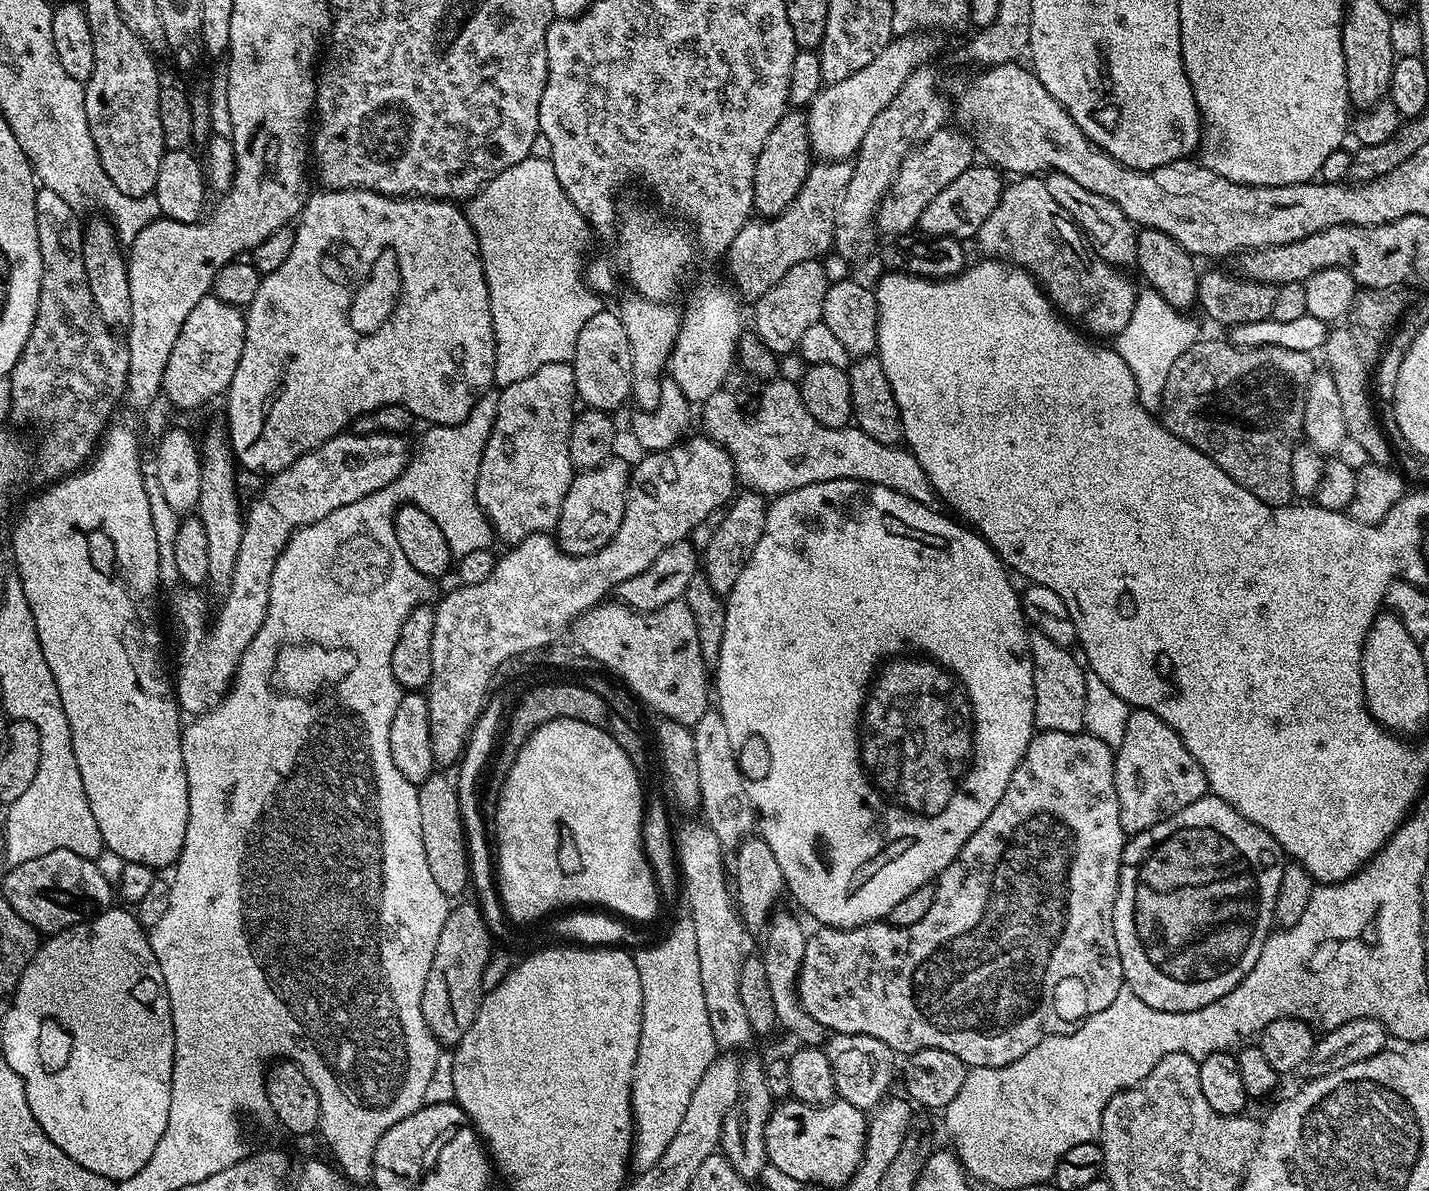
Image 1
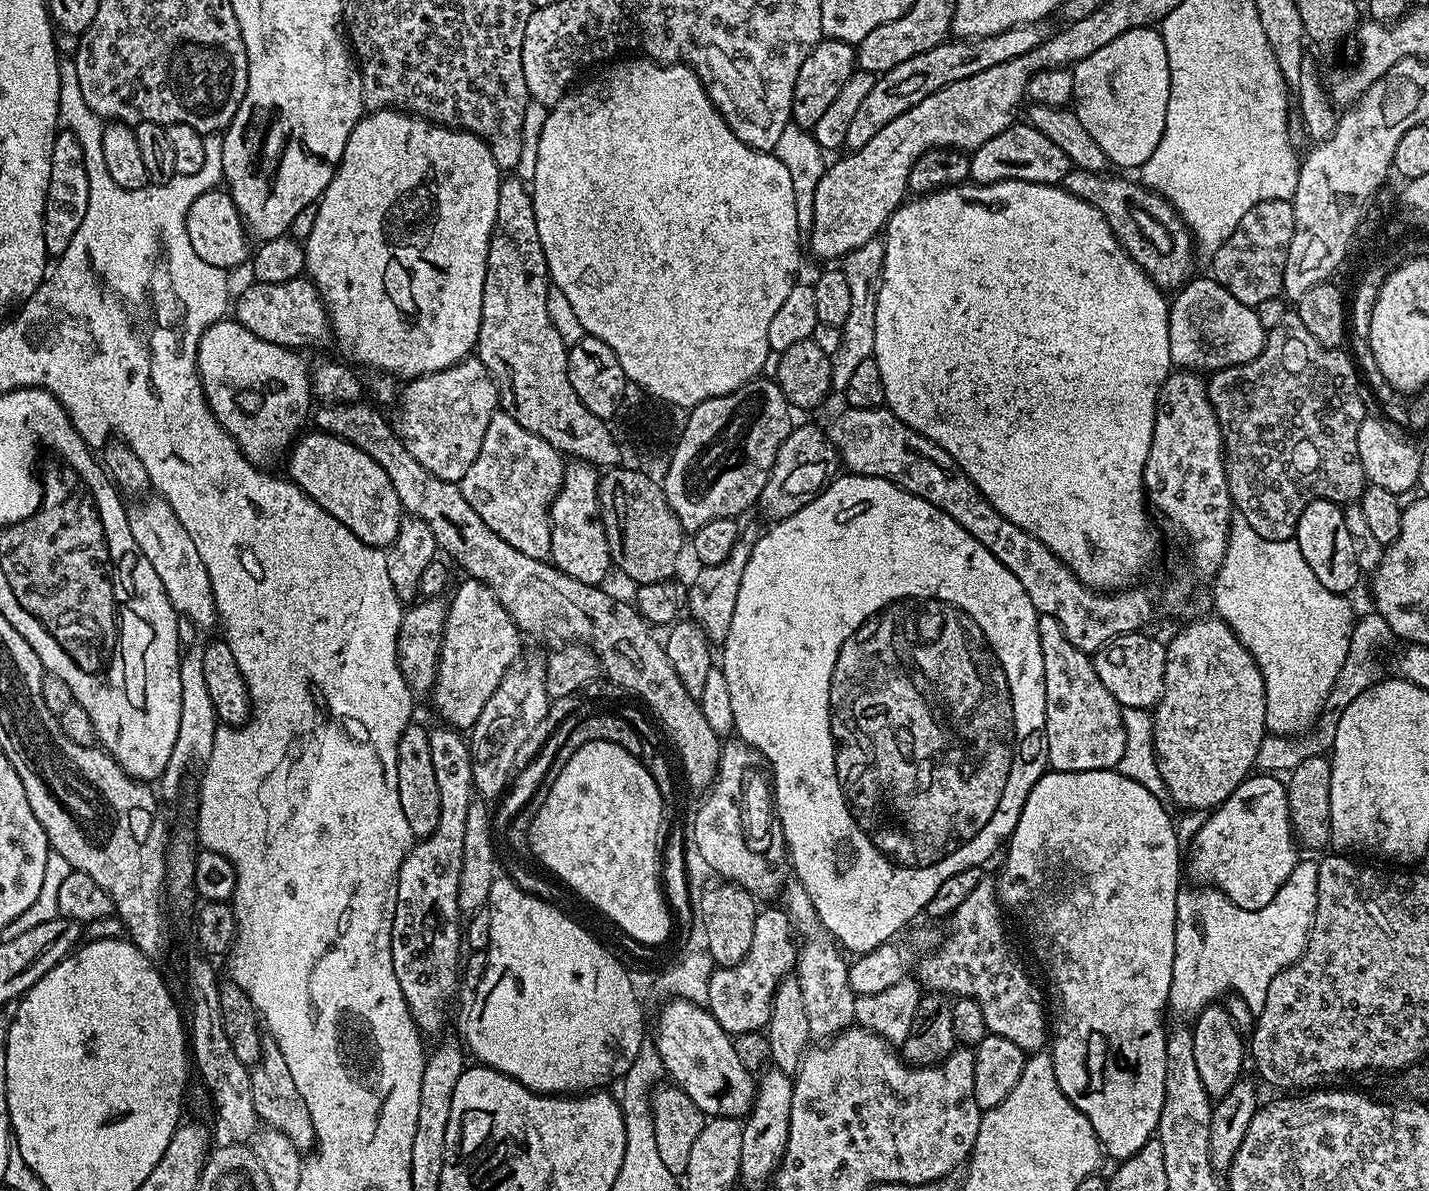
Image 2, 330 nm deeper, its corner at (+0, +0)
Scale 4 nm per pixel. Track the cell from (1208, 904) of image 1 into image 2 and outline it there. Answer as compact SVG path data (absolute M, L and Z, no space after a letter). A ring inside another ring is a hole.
M1252 774L1241 782L1205 819L1202 830L1198 830L1196 839L1190 845L1192 851L1192 872L1201 880L1201 885L1211 886L1224 892L1235 904L1251 906L1264 910L1271 905L1278 890L1290 878L1294 866L1298 863L1298 845L1292 835L1288 789L1285 781L1276 774Z

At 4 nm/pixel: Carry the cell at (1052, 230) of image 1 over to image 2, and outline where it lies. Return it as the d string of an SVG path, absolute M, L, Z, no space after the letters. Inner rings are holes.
M1073 167L1072 171L1066 174L1062 186L1070 194L1093 204L1104 215L1112 233L1130 254L1130 258L1134 258L1137 266L1161 290L1181 289L1193 275L1194 241L1188 225L1168 201L1144 187L1143 183L1112 175Z

